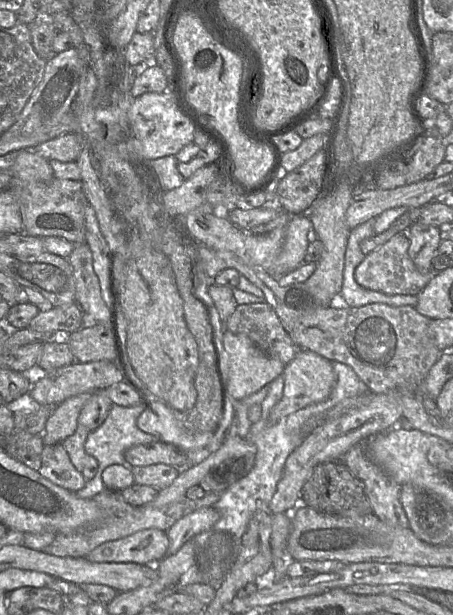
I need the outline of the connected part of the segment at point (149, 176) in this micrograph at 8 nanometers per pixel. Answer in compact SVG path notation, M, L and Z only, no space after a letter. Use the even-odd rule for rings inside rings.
M175 156L133 161L137 175L143 184L152 191L170 191L184 183L185 179L178 171L177 165Z

